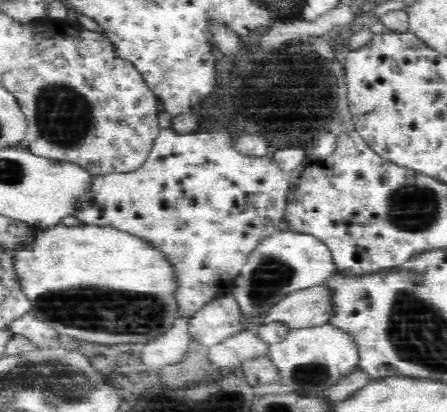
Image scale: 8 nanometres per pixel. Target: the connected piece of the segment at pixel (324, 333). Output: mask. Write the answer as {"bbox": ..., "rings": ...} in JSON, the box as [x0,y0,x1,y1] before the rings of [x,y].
{"bbox":[269,323,359,396],"rings":[[[331,323],[304,329],[292,328],[282,343],[271,344],[269,357],[279,367],[279,382],[283,390],[303,395],[321,396],[346,375],[359,369],[359,346],[354,336]]]}

